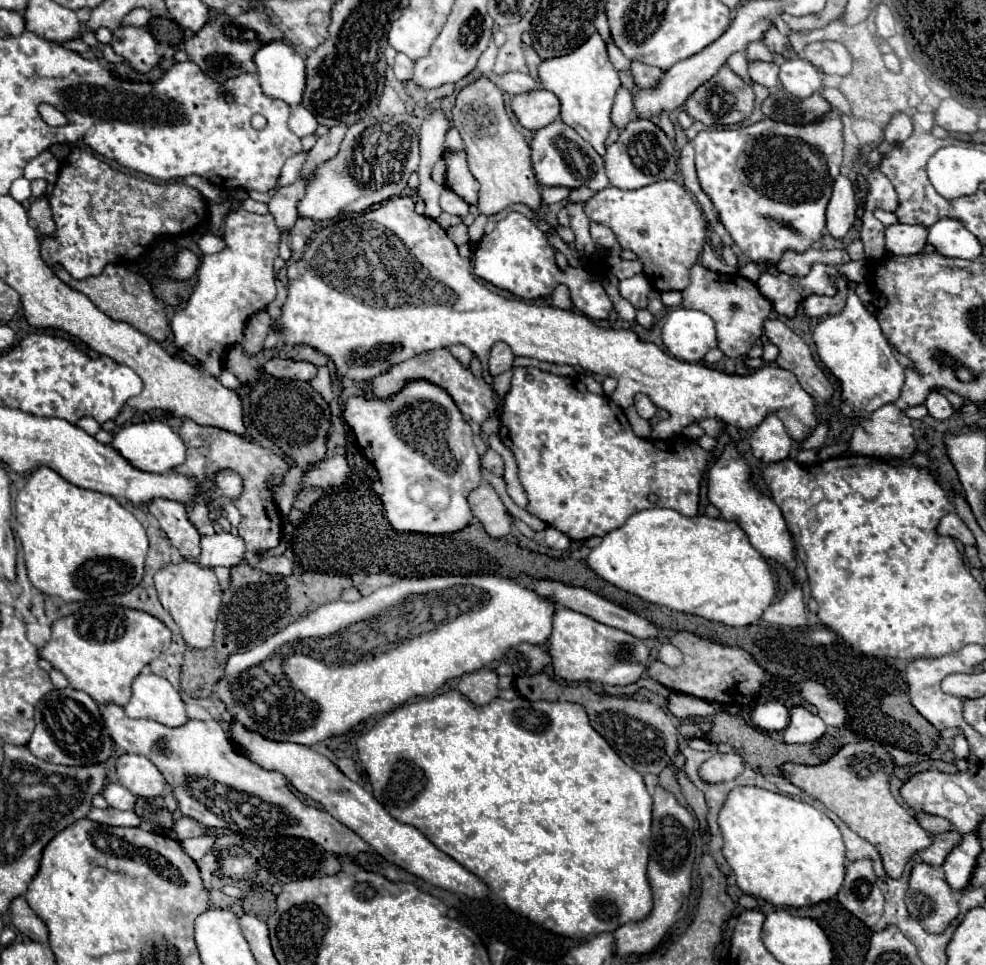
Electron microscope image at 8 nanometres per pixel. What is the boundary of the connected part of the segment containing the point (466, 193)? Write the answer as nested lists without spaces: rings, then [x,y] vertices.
[[[446,154],[446,164],[448,164],[448,174],[446,174],[446,186],[452,188],[460,198],[464,198],[468,204],[476,204],[478,198],[478,182],[472,178],[468,164],[466,164],[466,154]]]

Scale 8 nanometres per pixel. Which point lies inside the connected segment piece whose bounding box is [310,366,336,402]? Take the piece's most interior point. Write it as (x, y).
(322, 384)

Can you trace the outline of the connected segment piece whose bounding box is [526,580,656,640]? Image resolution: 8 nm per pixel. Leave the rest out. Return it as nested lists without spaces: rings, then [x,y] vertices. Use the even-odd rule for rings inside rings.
[[[528,580],[526,582],[526,588],[534,590],[540,598],[544,598],[544,600],[556,604],[556,606],[564,606],[564,608],[576,610],[580,614],[586,614],[586,616],[590,616],[590,618],[594,618],[594,620],[598,620],[598,622],[602,622],[606,626],[624,630],[624,632],[628,632],[628,634],[632,634],[632,636],[636,636],[640,640],[646,640],[646,638],[654,638],[656,636],[656,626],[652,626],[648,620],[640,618],[638,614],[634,614],[634,612],[630,612],[630,610],[614,604],[612,600],[606,600],[606,598],[602,598],[602,596],[586,590],[586,588],[568,586],[568,584],[558,582],[558,580]]]

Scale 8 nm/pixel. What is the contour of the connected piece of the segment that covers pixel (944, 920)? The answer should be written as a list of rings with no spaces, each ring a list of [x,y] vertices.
[[[916,862],[910,872],[906,906],[912,918],[930,934],[940,934],[958,916],[956,892],[926,862]]]

